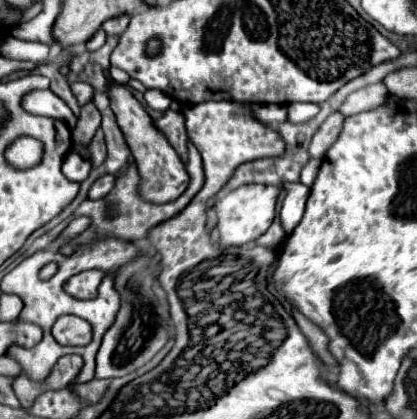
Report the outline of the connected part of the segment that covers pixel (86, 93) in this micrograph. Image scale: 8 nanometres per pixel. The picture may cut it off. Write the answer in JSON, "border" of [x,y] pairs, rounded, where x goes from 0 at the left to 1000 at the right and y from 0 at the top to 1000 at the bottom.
{"border":[[[177,198],[177,203],[168,203],[168,212],[182,227],[192,251],[206,251],[206,246],[221,241],[221,227],[225,227],[225,208],[221,203],[211,203],[211,198]]]}

